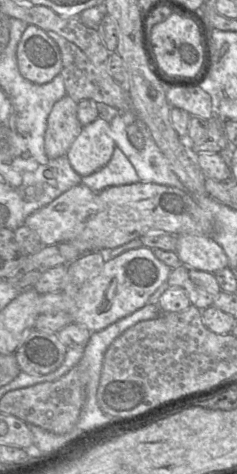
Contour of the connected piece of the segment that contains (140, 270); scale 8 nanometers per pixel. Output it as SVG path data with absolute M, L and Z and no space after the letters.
M132 249L104 262L101 269L86 281L75 295L61 291L41 294L37 300L37 311L38 314L64 311L72 317L73 323L85 326L91 332L100 331L146 305L149 297L159 286L167 282L171 270L154 255L152 249Z

